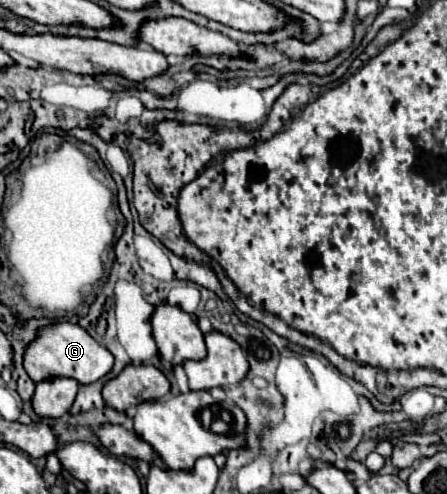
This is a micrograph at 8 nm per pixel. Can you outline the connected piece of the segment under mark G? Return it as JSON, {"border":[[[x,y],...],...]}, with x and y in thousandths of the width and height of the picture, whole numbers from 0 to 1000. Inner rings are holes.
{"border":[[[125,652],[89,664],[54,713],[54,745],[76,773],[116,761],[152,761],[179,777],[201,777],[228,765],[251,745],[251,737],[255,721],[233,700],[224,700],[183,660],[157,652]]]}

